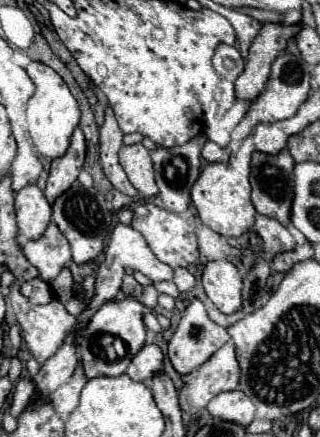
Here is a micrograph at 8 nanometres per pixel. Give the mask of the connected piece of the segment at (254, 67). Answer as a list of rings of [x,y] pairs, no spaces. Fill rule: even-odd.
[[[263,24],[249,48],[245,70],[235,80],[237,98],[253,100],[265,88],[273,60],[287,48],[287,42],[297,36],[299,30],[299,24]]]

